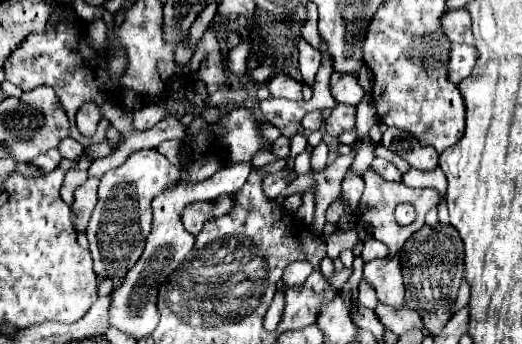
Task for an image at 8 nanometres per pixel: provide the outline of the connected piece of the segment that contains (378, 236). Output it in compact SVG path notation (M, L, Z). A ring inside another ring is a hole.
M368 170L364 174L364 182L366 182L366 190L362 194L362 200L360 200L360 208L358 208L358 216L363 218L365 222L372 228L373 237L380 242L384 242L388 248L392 248L392 256L398 254L400 246L416 232L424 226L424 216L430 208L434 208L442 198L438 196L438 192L434 188L408 188L404 186L402 182L388 182L384 180L380 174ZM400 202L412 202L412 206L416 208L416 220L408 226L400 226L396 220L394 220L394 208L396 204Z

